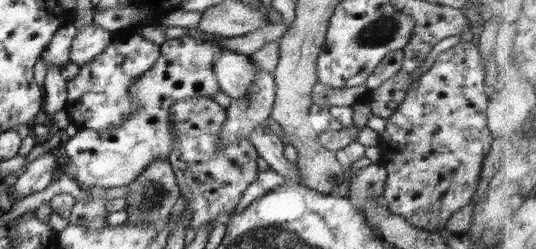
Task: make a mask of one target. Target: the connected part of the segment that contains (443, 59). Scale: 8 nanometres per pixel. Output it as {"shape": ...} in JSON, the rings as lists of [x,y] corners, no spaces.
{"shape":[[[477,39],[470,42],[461,40],[456,46],[453,46],[451,50],[445,50],[441,52],[435,60],[433,66],[423,74],[419,80],[411,84],[411,88],[407,92],[407,96],[395,110],[395,113],[387,119],[387,125],[385,131],[379,134],[381,146],[379,163],[385,167],[387,171],[387,178],[384,187],[384,198],[389,212],[397,216],[402,216],[407,222],[410,222],[415,228],[427,230],[429,232],[439,233],[440,230],[445,228],[447,220],[451,218],[454,212],[457,212],[460,208],[467,206],[471,203],[473,195],[477,193],[477,187],[479,187],[480,174],[482,164],[485,155],[490,151],[493,144],[494,137],[491,136],[492,131],[487,126],[487,107],[489,103],[494,99],[493,92],[490,90],[490,81],[493,78],[493,71],[488,71],[488,68],[482,65],[483,58],[481,58],[481,52],[477,48]]]}

